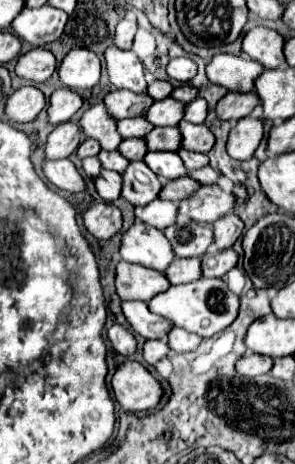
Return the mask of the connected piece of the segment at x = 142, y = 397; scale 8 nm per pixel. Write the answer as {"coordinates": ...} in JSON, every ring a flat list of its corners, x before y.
{"coordinates":[[134,360,118,366,112,378,112,390,118,404,126,412,154,410,164,396,162,384,140,362]]}

